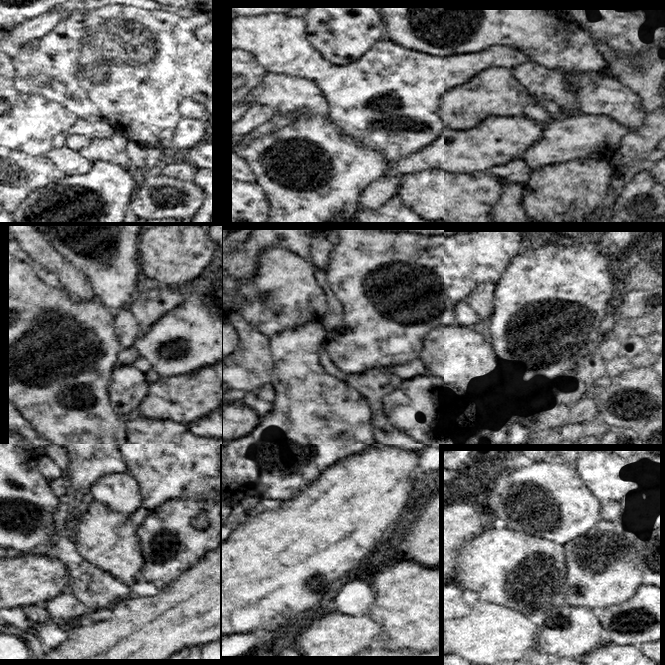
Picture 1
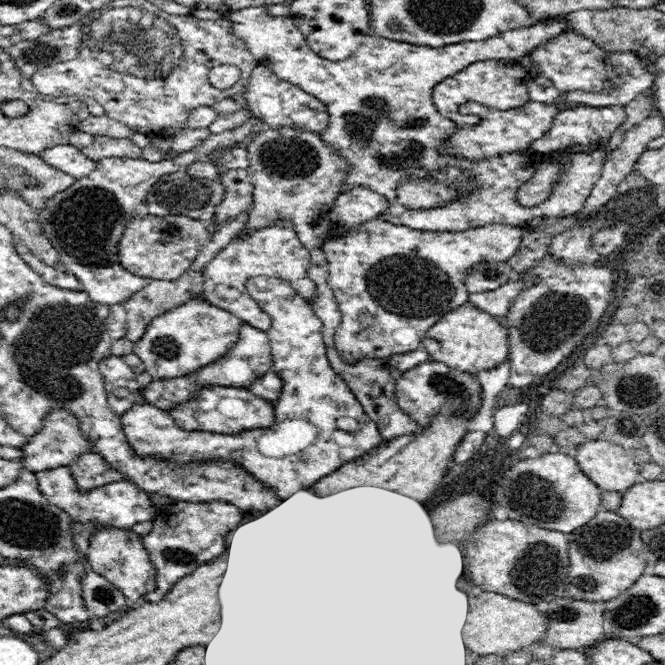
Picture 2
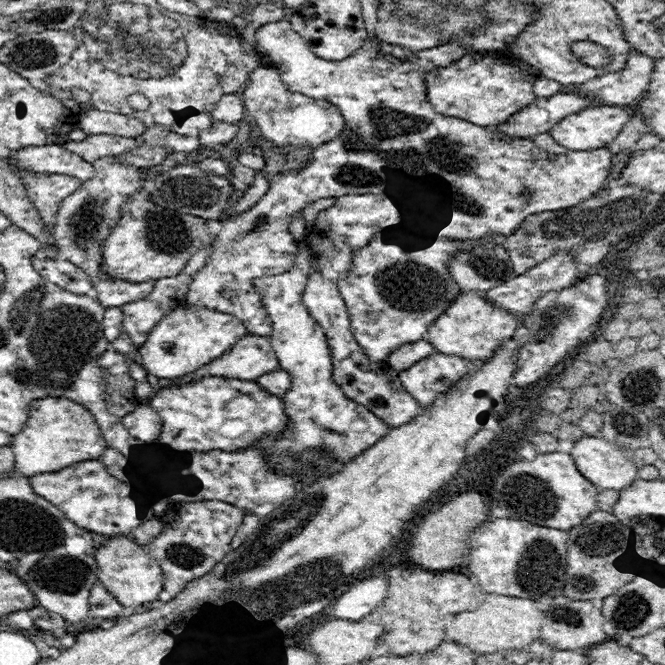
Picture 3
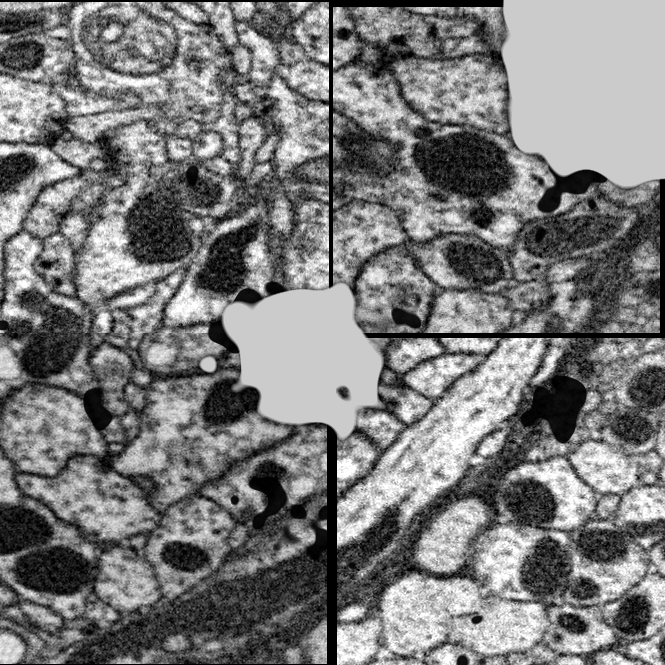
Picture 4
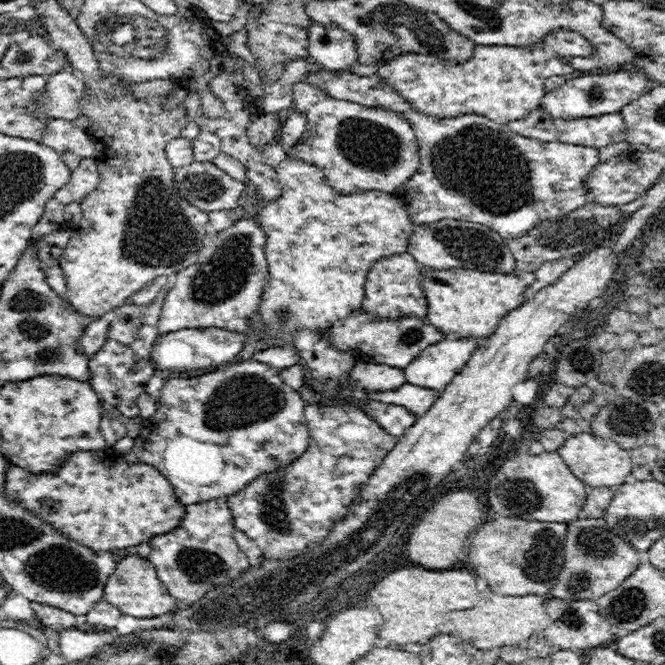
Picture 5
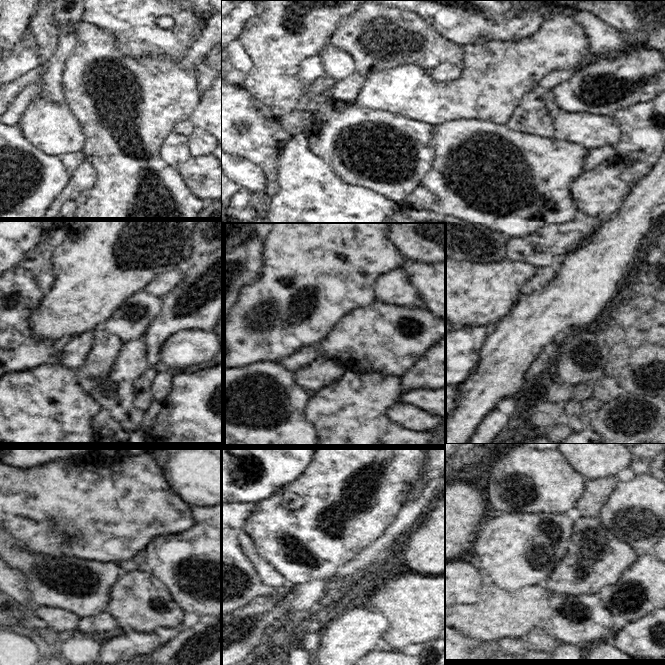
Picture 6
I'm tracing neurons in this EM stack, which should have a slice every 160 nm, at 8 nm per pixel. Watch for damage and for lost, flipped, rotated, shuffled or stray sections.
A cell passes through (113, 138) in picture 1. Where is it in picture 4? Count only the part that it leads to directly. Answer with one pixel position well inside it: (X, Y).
(80, 154)

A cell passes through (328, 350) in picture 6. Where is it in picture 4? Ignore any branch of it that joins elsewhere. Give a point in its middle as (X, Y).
(405, 354)

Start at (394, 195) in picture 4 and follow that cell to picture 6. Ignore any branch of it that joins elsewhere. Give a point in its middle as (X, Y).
(510, 182)

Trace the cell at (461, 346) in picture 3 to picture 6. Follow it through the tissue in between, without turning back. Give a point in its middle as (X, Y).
(469, 294)

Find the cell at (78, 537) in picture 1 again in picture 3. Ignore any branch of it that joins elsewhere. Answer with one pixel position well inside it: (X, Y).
(126, 569)

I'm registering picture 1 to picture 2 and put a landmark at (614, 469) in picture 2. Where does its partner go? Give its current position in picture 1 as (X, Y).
(609, 477)

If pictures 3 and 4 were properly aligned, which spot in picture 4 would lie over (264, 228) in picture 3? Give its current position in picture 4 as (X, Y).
(260, 229)

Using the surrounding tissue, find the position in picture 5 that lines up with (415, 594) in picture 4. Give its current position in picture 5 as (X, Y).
(411, 589)

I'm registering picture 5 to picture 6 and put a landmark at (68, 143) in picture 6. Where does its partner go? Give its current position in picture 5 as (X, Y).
(69, 148)

